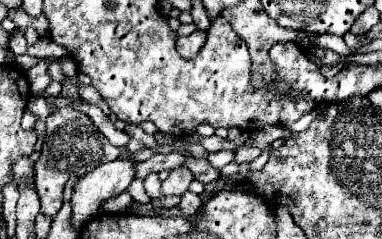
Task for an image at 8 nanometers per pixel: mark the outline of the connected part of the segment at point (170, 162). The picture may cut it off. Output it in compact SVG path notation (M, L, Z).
M170 152L170 154L154 154L150 160L146 162L140 162L140 166L134 166L136 168L136 178L144 180L148 174L152 172L160 172L160 170L174 170L178 166L182 166L184 158L188 154L184 152Z

